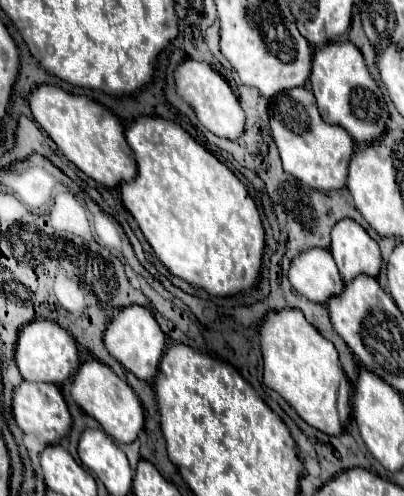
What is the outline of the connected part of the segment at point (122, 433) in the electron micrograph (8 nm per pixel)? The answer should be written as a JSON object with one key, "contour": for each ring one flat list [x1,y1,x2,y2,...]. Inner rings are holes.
{"contour":[[88,360,84,362,74,380,72,380,72,396,80,404,80,408,96,418,100,426,110,434,116,442,128,444,138,438,138,432,144,426,144,410,136,396,136,392,128,386,128,382,122,382,106,364,100,364,100,360]]}

